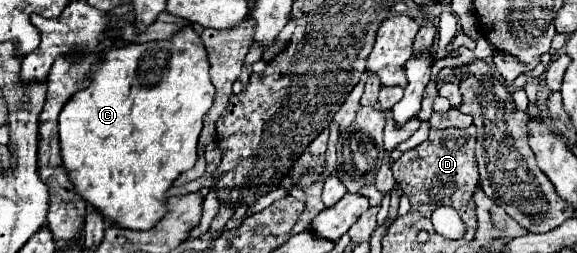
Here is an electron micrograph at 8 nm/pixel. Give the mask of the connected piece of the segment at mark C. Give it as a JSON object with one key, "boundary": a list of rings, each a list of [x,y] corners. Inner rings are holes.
{"boundary":[[[184,26],[178,32],[172,34],[168,40],[156,40],[146,44],[124,44],[124,46],[108,46],[104,50],[96,52],[96,62],[90,68],[88,74],[88,88],[76,92],[62,108],[58,118],[58,130],[60,130],[60,148],[62,148],[62,160],[66,164],[66,170],[70,174],[70,180],[76,188],[76,192],[92,206],[96,208],[104,218],[112,220],[116,226],[126,226],[130,230],[150,230],[158,218],[166,214],[166,190],[172,186],[172,182],[186,170],[190,170],[196,164],[196,144],[202,130],[202,120],[206,112],[212,108],[216,88],[210,82],[210,64],[206,58],[206,48],[202,46],[200,34],[194,30],[194,26]]]}

